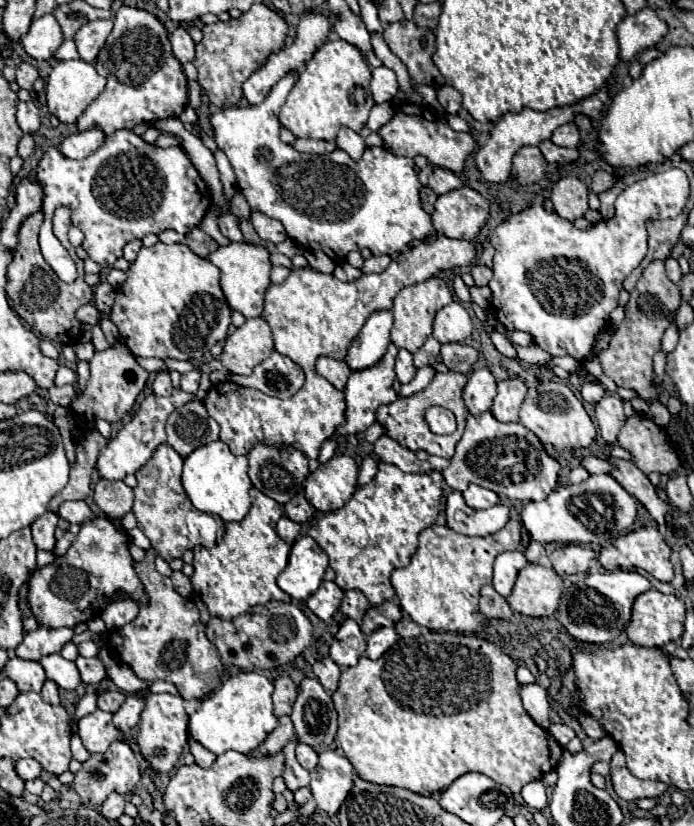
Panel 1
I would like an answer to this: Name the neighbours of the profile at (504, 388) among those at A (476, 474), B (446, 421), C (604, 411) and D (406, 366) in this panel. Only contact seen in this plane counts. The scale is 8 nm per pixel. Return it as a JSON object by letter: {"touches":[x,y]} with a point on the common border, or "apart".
{"A":{"touches":[502,421]},"B":"apart","C":"apart","D":"apart"}

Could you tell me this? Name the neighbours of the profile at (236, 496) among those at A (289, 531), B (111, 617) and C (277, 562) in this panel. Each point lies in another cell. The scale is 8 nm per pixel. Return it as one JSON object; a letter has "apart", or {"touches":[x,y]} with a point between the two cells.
{"A":"apart","B":"apart","C":{"touches":[248,510]}}

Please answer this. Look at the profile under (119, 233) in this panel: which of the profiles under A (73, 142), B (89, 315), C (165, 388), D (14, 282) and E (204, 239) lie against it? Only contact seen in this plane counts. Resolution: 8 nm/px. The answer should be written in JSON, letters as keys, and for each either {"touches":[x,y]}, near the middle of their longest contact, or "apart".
{"A":{"touches":[83,157]},"B":"apart","C":"apart","D":{"touches":[43,217]},"E":{"touches":[192,229]}}

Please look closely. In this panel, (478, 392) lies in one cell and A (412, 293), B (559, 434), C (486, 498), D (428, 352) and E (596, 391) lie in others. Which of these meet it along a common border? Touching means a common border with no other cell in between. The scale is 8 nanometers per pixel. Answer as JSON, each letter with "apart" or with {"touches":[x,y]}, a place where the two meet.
{"A":"apart","B":"apart","C":"apart","D":"apart","E":"apart"}

